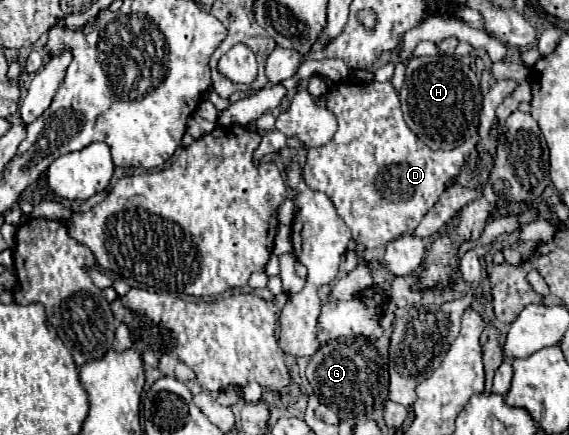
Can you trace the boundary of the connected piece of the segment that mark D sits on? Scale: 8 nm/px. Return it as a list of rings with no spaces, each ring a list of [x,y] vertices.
[[[391,81],[365,85],[341,83],[331,87],[321,101],[335,113],[339,129],[325,147],[307,151],[303,165],[307,185],[323,191],[333,201],[353,231],[353,239],[367,249],[377,249],[401,235],[411,235],[437,203],[441,191],[445,191],[445,183],[459,173],[477,137],[467,139],[453,151],[429,149],[405,125],[399,95]]]

